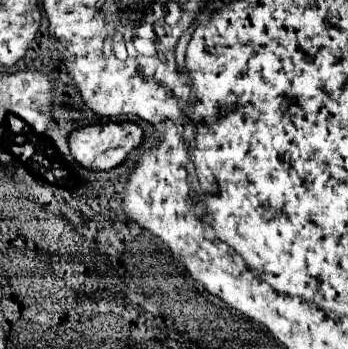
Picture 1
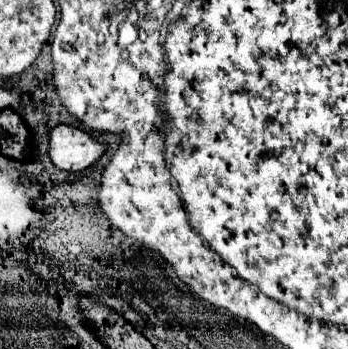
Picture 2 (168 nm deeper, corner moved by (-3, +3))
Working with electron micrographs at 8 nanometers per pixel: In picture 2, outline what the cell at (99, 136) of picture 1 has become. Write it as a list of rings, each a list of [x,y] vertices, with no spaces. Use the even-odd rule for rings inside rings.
[[[59,124],[49,130],[49,158],[59,170],[81,172],[97,162],[103,152],[105,146],[79,128]]]

